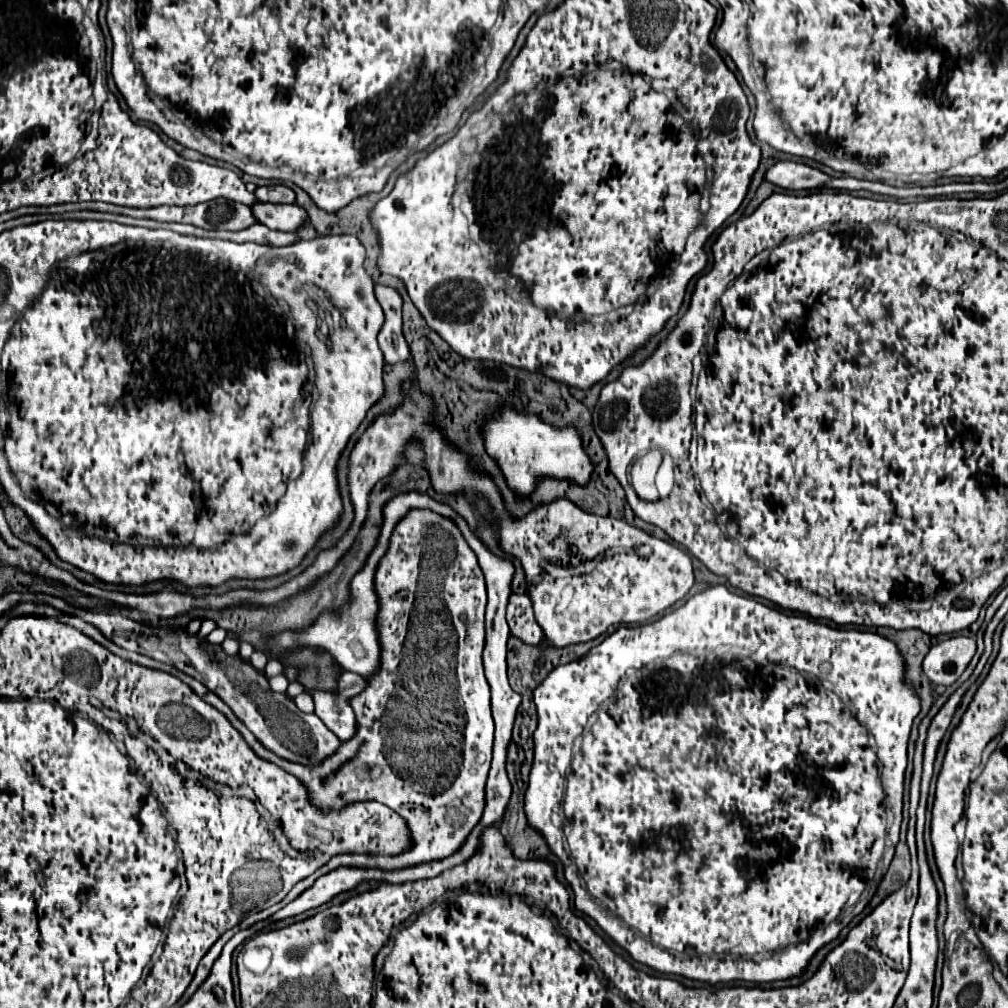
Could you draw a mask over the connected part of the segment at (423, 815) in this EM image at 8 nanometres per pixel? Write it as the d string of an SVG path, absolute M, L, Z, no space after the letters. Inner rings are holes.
M413 509L413 511L409 511L409 515L395 527L393 537L391 537L391 545L389 545L389 553L379 563L377 577L375 577L375 587L377 587L379 605L381 605L381 613L379 613L379 619L377 619L377 629L379 629L379 637L381 637L383 659L381 659L381 671L375 673L369 679L369 687L363 693L359 693L357 697L351 699L351 707L353 707L353 711L357 715L357 733L355 733L355 737L345 741L341 745L341 749L333 757L325 759L321 765L301 767L297 763L289 763L289 761L277 757L271 751L265 751L265 747L261 743L257 743L257 739L249 733L249 729L245 729L243 723L237 727L237 731L247 741L247 745L255 751L257 757L267 759L269 763L272 762L281 767L283 771L287 771L289 775L297 777L305 785L309 800L316 807L324 811L330 811L340 809L342 802L347 799L344 797L353 797L350 801L369 799L369 801L385 803L387 807L395 809L401 817L411 821L413 823L413 849L409 853L403 853L403 857L391 857L387 867L381 869L381 871L397 871L397 869L407 869L407 867L415 867L415 865L421 865L421 863L431 863L431 861L441 861L445 857L451 857L455 851L461 849L461 845L465 843L467 835L473 831L473 827L479 823L479 819L483 815L485 783L487 783L487 773L489 773L489 765L491 765L491 745L493 745L493 719L491 719L491 707L489 707L489 685L487 685L487 679L483 675L483 663L481 663L481 651L483 651L483 643L485 643L485 605L487 605L487 595L485 595L485 581L483 581L481 569L477 565L477 557L469 549L465 539L461 537L457 525L453 525L453 521L433 513L429 509ZM417 581L419 581L419 607L415 607Z

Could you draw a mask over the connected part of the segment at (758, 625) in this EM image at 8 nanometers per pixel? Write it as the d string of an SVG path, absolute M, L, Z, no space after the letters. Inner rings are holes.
M713 585L653 623L619 627L581 661L553 669L533 691L537 729L533 735L535 759L525 791L525 815L529 825L545 837L551 853L563 863L563 875L573 889L575 907L595 919L637 963L665 975L679 975L709 985L731 981L771 983L801 977L813 955L837 939L841 929L869 903L879 863L885 857L889 831L899 831L907 745L913 719L921 711L921 701L913 689L905 681L905 659L893 641L871 631L847 631L815 623L805 615L783 613L753 597L735 595L725 585ZM575 743L581 743L581 747L575 749ZM569 767L573 771L567 775L565 791L565 771Z

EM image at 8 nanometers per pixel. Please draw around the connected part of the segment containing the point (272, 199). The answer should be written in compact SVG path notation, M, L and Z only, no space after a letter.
M267 185L267 187L259 187L255 191L255 195L263 203L275 203L275 205L277 203L295 203L295 193L287 185Z

